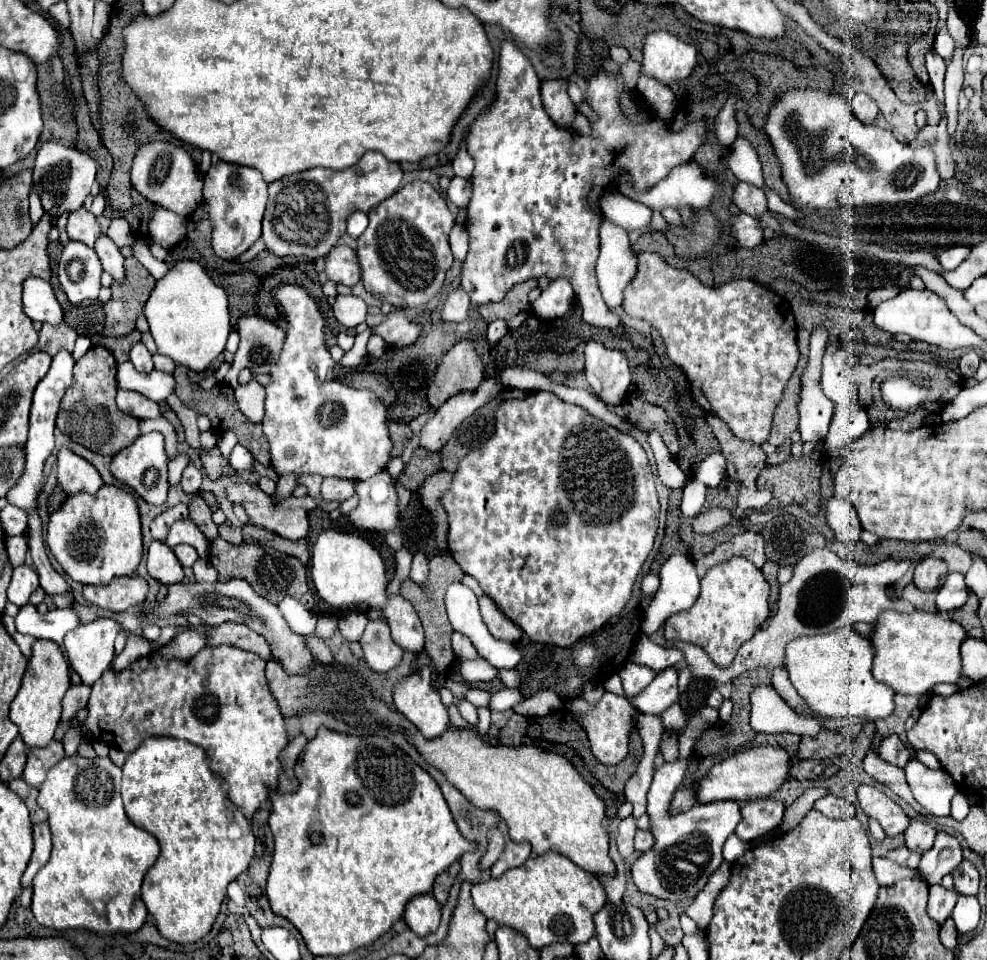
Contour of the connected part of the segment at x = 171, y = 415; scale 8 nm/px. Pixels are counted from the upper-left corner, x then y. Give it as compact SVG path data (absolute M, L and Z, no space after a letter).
M166 401L164 403L160 403L160 411L162 411L162 415L174 425L174 429L176 429L176 433L178 433L178 441L182 443L184 441L184 429L182 429L182 423L180 423L180 419L178 419L178 415L166 405Z

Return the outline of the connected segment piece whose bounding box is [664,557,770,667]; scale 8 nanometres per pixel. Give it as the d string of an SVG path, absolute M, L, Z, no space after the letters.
M732 557L726 563L712 567L702 577L702 591L688 611L670 615L664 623L668 641L688 641L704 647L714 663L726 667L734 659L738 647L748 641L768 617L768 581L744 557Z

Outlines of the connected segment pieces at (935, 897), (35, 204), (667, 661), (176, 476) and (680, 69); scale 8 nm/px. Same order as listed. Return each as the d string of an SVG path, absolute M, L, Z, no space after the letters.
M932 885L930 887L930 897L928 897L928 915L934 921L944 923L952 915L952 909L954 909L958 897L960 895L956 891L944 889L942 885Z
M32 185L32 187L30 187L30 211L32 211L32 223L36 225L36 223L40 221L40 217L44 215L44 209L42 209L40 195L38 195L36 185Z
M640 633L632 653L630 653L630 661L652 667L654 671L662 671L664 667L674 667L684 659L684 655L678 649L664 649L656 643L652 643L648 639L648 635Z
M178 453L174 459L168 461L168 473L170 473L170 487L178 487L184 469L190 465L190 459L186 453Z
M654 31L644 39L642 69L644 73L668 85L688 77L696 65L696 57L698 51L692 45L680 41L676 35L668 31Z

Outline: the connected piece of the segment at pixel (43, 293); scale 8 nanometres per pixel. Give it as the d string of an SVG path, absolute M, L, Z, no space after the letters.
M28 277L24 281L24 313L32 321L50 323L52 327L64 321L64 313L48 281Z

